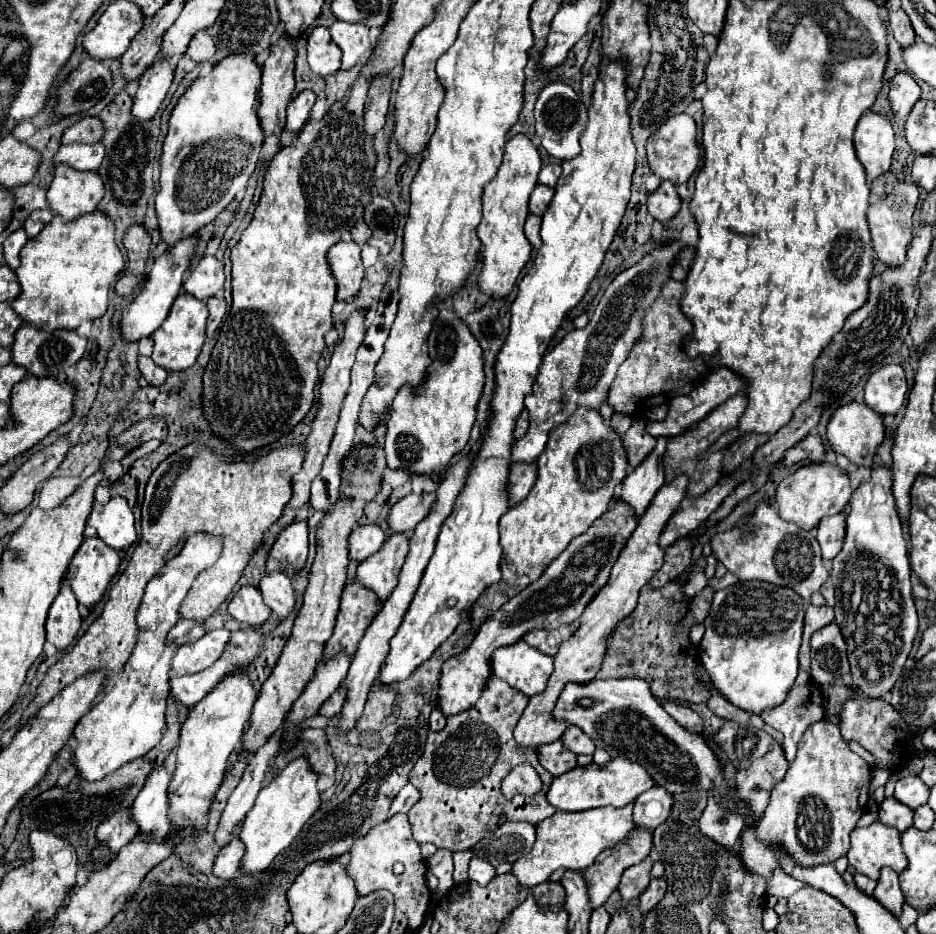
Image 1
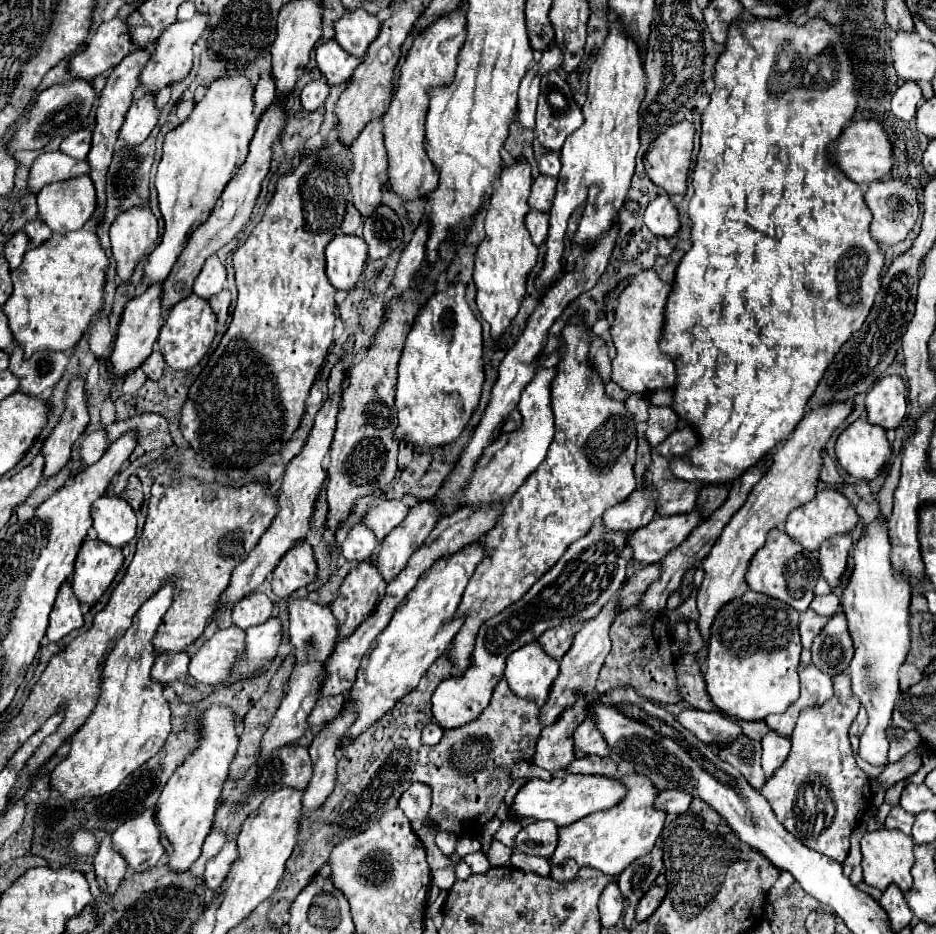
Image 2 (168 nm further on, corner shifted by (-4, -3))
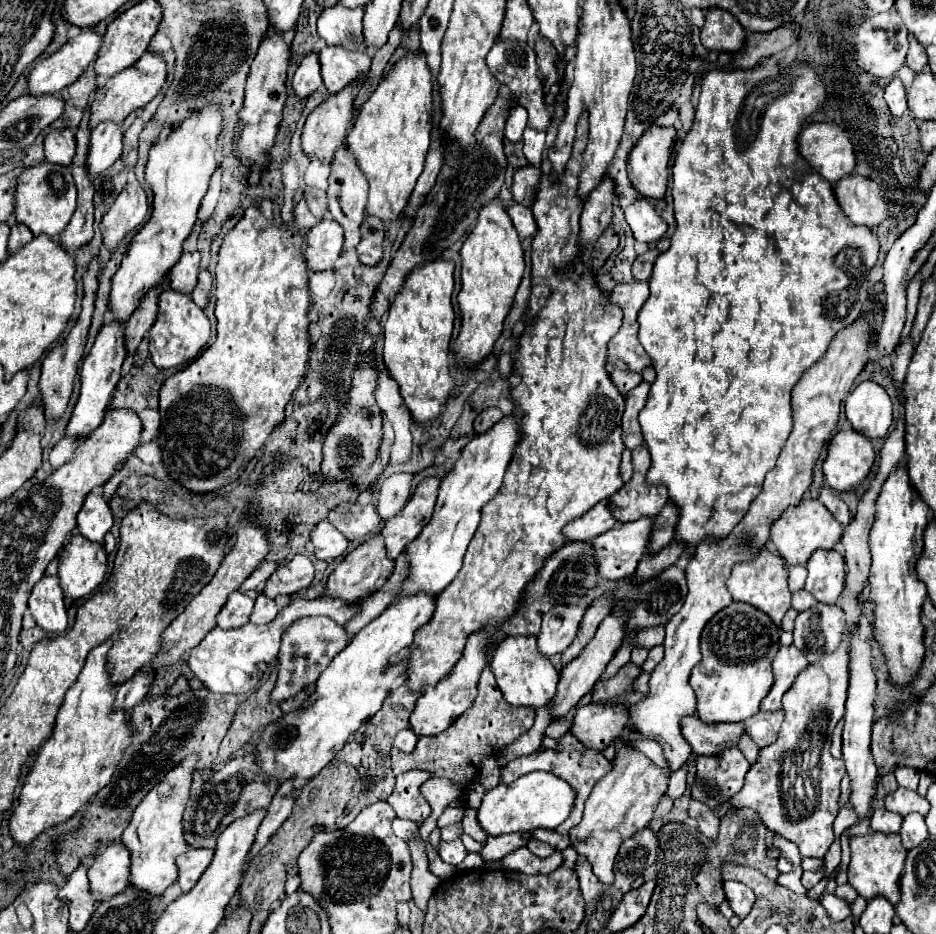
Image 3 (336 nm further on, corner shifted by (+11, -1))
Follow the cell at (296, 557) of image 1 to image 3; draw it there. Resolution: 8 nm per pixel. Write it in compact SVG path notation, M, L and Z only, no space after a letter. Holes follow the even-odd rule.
M296 554L284 564L278 564L278 568L272 572L272 576L266 580L264 596L276 598L280 594L296 594L310 586L314 578L314 566L304 554Z

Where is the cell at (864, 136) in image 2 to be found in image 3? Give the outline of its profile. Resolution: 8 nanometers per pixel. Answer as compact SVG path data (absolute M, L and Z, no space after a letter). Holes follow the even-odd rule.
M808 124L800 134L800 154L832 184L854 174L856 168L854 146L838 124Z

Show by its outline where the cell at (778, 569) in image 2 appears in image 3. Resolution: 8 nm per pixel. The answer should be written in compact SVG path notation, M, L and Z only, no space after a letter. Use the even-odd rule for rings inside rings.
M766 546L752 558L746 562L738 562L732 568L732 576L728 580L728 590L732 594L734 600L738 602L748 602L760 610L764 610L768 616L772 616L772 620L780 626L782 616L790 610L790 600L792 594L788 590L788 570L786 570L786 562L780 554L768 550Z

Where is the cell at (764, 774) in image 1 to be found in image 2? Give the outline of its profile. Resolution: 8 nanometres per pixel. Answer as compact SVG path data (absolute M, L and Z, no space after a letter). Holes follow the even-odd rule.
M769 730L763 736L761 744L763 744L763 770L765 770L765 776L769 778L785 762L791 742L787 736L781 736L781 734L775 734L775 730Z

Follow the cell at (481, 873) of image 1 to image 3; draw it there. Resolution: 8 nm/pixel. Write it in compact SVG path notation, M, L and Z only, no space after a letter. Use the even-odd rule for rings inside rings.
M452 840L452 842L440 842L440 858L446 862L446 864L452 864L452 866L458 866L464 858L466 858L466 848L460 840Z

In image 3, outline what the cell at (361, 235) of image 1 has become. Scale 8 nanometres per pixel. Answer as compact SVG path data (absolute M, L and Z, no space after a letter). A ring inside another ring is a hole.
M304 188L304 200L306 200L310 212L318 220L326 220L326 216L328 216L328 196L326 196L326 192L322 192L318 188Z

